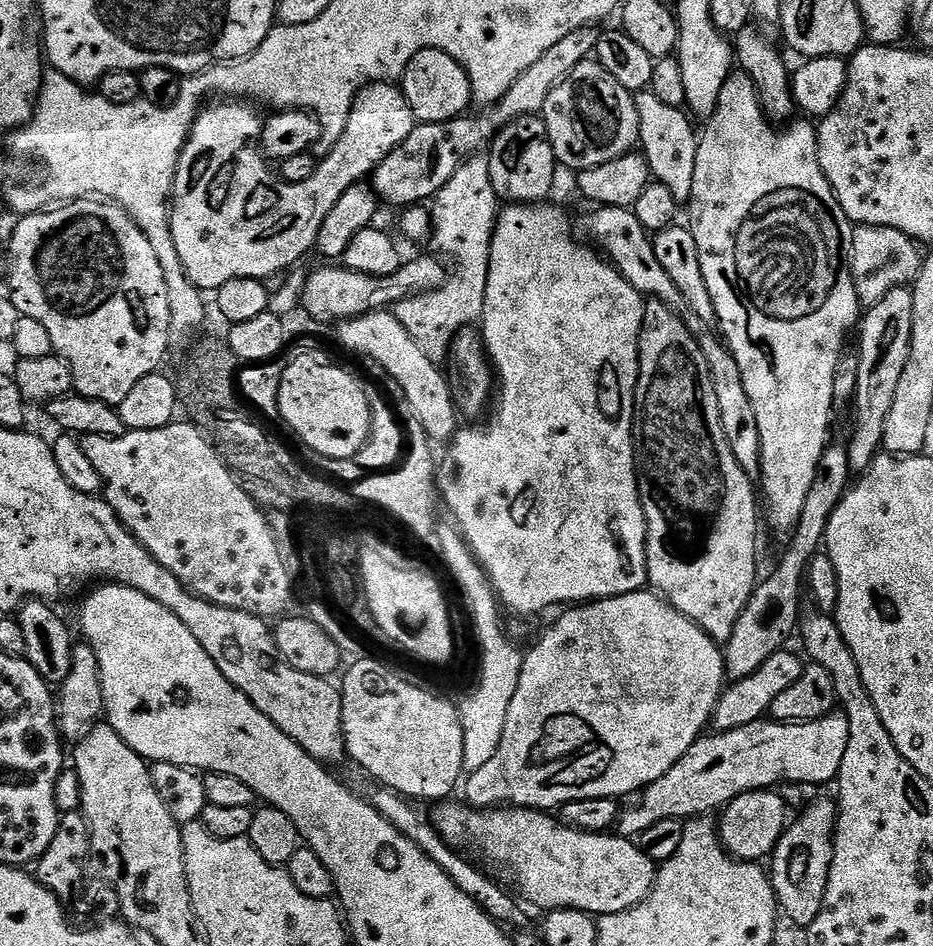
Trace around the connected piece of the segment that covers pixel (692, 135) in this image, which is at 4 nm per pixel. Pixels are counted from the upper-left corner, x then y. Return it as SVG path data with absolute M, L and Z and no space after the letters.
M651 90L637 92L635 98L640 127L638 148L652 172L652 180L666 186L666 190L674 194L677 205L687 205L694 190L694 162L700 145L697 129L692 129L693 121L684 108L666 106Z

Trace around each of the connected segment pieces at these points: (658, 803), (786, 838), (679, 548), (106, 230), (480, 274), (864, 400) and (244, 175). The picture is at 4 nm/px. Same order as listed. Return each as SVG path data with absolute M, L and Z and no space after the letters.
M837 710L829 714L829 716L823 716L821 720L811 720L805 724L781 724L779 720L773 720L771 718L765 718L763 720L755 720L750 722L750 726L738 726L738 730L730 730L729 732L716 732L715 734L705 734L700 737L699 740L694 742L694 746L690 746L690 750L686 750L686 754L678 762L674 762L674 766L670 766L670 770L666 770L666 774L662 778L658 778L658 782L654 782L649 788L643 789L639 793L638 799L640 801L637 804L632 804L623 809L620 813L620 819L618 821L619 835L625 838L639 838L646 830L650 830L650 826L654 826L654 822L662 822L669 818L674 820L687 821L689 818L699 817L701 814L712 814L717 810L723 810L727 808L729 802L734 798L738 798L742 794L747 792L763 792L765 790L775 789L776 784L828 784L837 779L840 775L840 767L842 766L842 758L846 754L846 742L850 742L850 722L846 722L843 711Z
M816 800L796 821L785 827L770 857L770 879L779 911L784 912L800 927L807 930L818 918L824 905L826 882L832 865L832 837L836 830L837 805L828 800Z
M649 299L644 306L640 331L640 373L636 383L636 409L632 419L632 447L636 449L636 481L644 521L648 523L648 584L669 604L673 604L683 616L694 621L711 640L723 646L727 644L730 634L734 634L734 626L758 583L758 575L756 576L758 492L754 487L753 477L748 476L746 470L742 470L742 466L738 466L738 458L734 458L734 450L730 450L730 442L726 442L726 434L722 431L722 414L718 414L718 397L714 394L714 382L710 382L710 366L706 366L706 358L700 349L699 339L693 336L685 317L660 300Z
M89 198L87 200L74 200L71 202L61 203L59 206L49 207L43 212L33 212L30 216L21 216L15 221L16 229L12 232L12 273L8 276L8 288L6 288L7 295L11 296L14 306L18 306L21 316L26 318L34 318L43 326L50 334L50 342L52 343L52 350L55 355L61 356L70 366L70 370L74 374L74 382L72 383L75 395L85 396L91 400L97 400L109 406L119 406L122 398L126 398L126 394L130 394L130 390L134 390L137 382L142 382L142 378L146 378L152 372L161 371L162 365L160 363L164 360L164 355L168 352L168 344L170 345L170 333L172 331L172 319L170 318L170 297L166 295L166 282L162 278L162 266L158 262L158 257L154 255L154 249L150 247L150 242L146 238L146 234L142 234L142 230L138 230L136 222L128 217L127 212L120 207L119 204L105 202L100 198Z
M477 154L462 166L458 166L455 181L438 190L430 211L430 244L437 248L433 249L441 257L451 261L454 265L454 275L438 290L399 300L394 306L394 315L398 322L402 322L402 326L406 326L410 338L414 338L414 342L418 342L422 350L426 350L428 357L440 362L447 357L457 335L472 326L475 320L477 323L484 318L490 246L498 215L498 201L494 194L494 186L490 182L487 155Z
M911 287L890 290L878 302L867 305L858 324L860 349L858 349L858 382L856 383L856 426L852 441L847 441L848 465L853 474L867 472L884 447L886 414L894 407L894 393L902 378L906 358L910 358L910 326L914 318L914 294Z
M381 82L378 84L367 84L365 88L356 96L356 100L352 103L352 113L348 119L348 125L344 131L344 136L338 138L338 142L334 146L334 150L330 150L330 154L323 157L317 163L316 172L310 178L306 178L306 182L298 182L297 184L286 184L278 179L277 173L272 172L269 161L263 152L260 151L258 143L260 139L261 120L255 112L251 103L245 102L240 98L228 98L223 102L212 102L207 105L197 116L192 128L188 131L188 140L184 144L184 149L180 152L178 158L178 166L176 167L176 175L172 178L172 199L170 201L170 219L172 221L172 233L174 234L174 246L178 246L178 258L182 258L182 266L186 266L186 274L190 278L190 282L196 288L201 290L215 290L226 286L226 282L234 282L234 278L254 278L255 280L267 281L268 276L276 276L287 273L289 269L296 264L309 251L310 253L316 247L316 239L318 238L318 230L322 230L322 222L326 222L326 214L330 214L330 210L334 210L334 205L338 203L338 198L342 198L342 194L346 194L346 190L350 190L350 186L361 183L365 178L371 177L376 171L376 167L384 161L385 158L393 152L398 146L402 146L402 142L406 142L406 138L410 138L410 134L415 130L418 121L414 118L414 110L410 110L410 102L406 102L403 91L395 83Z

